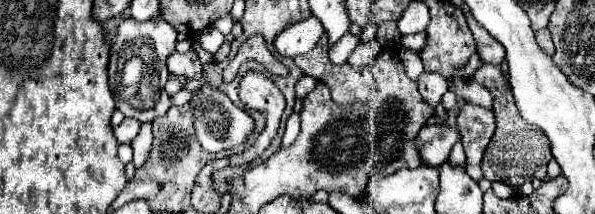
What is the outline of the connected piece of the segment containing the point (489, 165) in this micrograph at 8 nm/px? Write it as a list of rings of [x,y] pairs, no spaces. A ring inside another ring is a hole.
[[[483,63],[481,69],[475,71],[473,79],[479,81],[481,85],[485,85],[493,93],[493,113],[495,113],[495,119],[497,119],[495,135],[493,135],[491,143],[487,145],[485,157],[483,157],[483,163],[481,163],[485,179],[501,181],[501,183],[511,185],[511,187],[521,187],[523,183],[533,181],[533,179],[545,179],[547,177],[547,163],[551,159],[549,139],[539,127],[529,125],[521,119],[501,69],[497,65]]]

